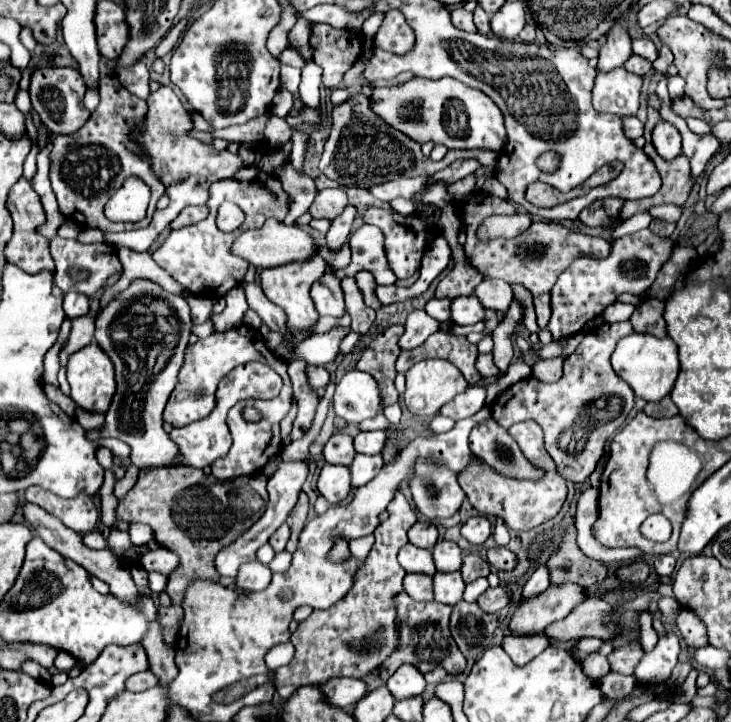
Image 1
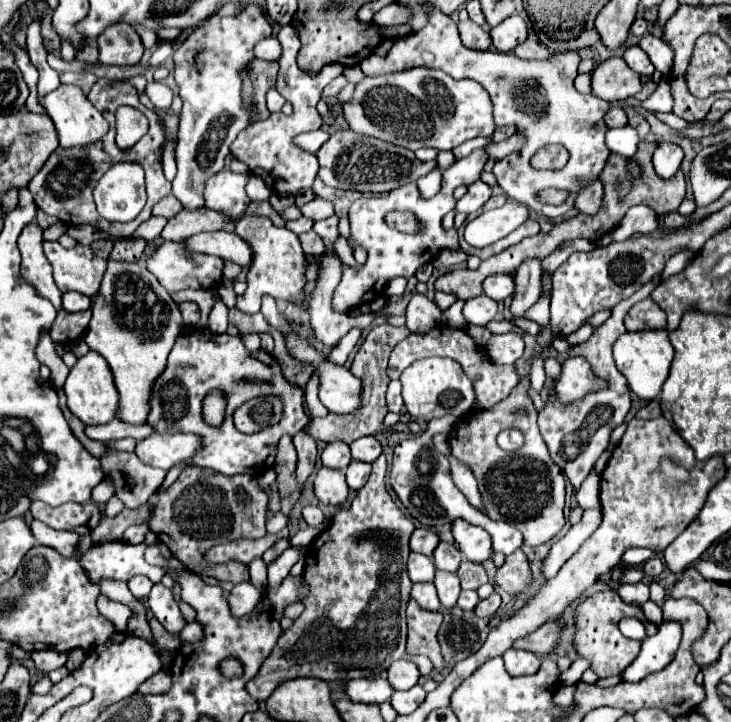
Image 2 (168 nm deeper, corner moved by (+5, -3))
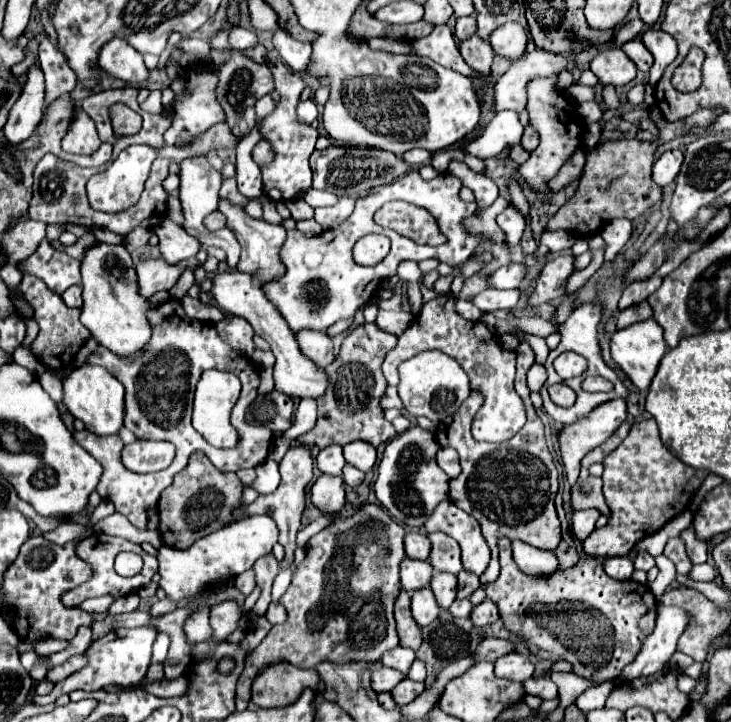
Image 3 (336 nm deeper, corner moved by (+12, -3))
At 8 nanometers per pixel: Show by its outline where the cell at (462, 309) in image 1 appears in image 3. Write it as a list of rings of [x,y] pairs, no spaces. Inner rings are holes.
[[[484,289],[482,293],[478,293],[472,303],[482,311],[482,313],[492,313],[498,309],[510,309],[518,303],[520,297],[520,289],[506,289],[506,291],[498,291],[498,289]]]

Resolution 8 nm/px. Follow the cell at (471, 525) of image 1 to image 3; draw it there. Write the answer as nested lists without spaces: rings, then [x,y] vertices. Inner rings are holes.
[[[442,501],[432,517],[426,521],[426,529],[442,531],[458,541],[462,549],[462,565],[466,571],[482,575],[490,561],[490,549],[480,533],[480,523],[476,523],[468,513],[456,509],[452,501]]]

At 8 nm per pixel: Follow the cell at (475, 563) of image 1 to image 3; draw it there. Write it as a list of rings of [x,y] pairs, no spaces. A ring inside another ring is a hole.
[[[462,569],[462,571],[458,573],[458,597],[460,597],[460,599],[470,597],[478,587],[480,587],[478,575],[468,573],[466,569]]]

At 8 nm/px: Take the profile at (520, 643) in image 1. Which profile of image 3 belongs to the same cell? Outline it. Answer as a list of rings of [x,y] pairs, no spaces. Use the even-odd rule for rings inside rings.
[[[508,653],[494,663],[496,677],[510,681],[526,681],[534,673],[534,665],[520,653]]]

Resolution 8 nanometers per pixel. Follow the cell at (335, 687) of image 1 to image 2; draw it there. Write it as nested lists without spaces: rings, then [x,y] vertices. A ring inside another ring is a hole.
[[[373,677],[373,679],[359,679],[359,681],[349,681],[347,683],[347,697],[357,703],[385,703],[393,695],[393,687],[389,685],[387,679]]]

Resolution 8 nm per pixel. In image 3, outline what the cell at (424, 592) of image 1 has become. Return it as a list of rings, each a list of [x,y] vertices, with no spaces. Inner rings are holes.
[[[424,587],[412,593],[412,615],[420,627],[430,625],[438,617],[438,613],[440,613],[440,607],[430,587]]]

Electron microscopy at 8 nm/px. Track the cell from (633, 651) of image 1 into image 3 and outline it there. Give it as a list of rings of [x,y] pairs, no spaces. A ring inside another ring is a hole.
[[[508,539],[500,543],[500,577],[484,585],[510,633],[528,641],[528,647],[544,659],[564,659],[574,665],[574,673],[596,681],[612,681],[634,661],[644,637],[652,633],[656,621],[656,597],[646,585],[634,581],[614,581],[602,569],[602,561],[582,557],[572,569],[558,571],[554,577],[532,577],[520,573],[512,561]],[[558,601],[570,601],[558,615]]]

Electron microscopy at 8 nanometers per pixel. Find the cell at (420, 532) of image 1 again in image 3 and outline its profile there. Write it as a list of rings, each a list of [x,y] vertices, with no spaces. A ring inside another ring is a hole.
[[[410,531],[404,537],[404,547],[406,547],[406,555],[412,559],[428,559],[430,553],[430,541],[428,535],[422,531]]]

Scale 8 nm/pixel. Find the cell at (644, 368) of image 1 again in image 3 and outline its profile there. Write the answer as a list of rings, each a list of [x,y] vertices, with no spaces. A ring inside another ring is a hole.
[[[646,319],[636,325],[630,325],[626,329],[620,329],[614,333],[610,349],[612,349],[614,363],[618,365],[620,371],[626,373],[626,377],[634,383],[634,387],[638,387],[640,391],[648,391],[650,383],[656,375],[656,369],[660,365],[660,359],[666,353],[666,343],[662,339],[662,327],[654,319]]]

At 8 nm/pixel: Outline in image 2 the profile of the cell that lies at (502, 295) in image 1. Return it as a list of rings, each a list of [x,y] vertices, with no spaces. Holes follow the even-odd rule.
[[[495,273],[483,281],[483,293],[495,301],[505,301],[515,291],[515,281],[509,273]]]

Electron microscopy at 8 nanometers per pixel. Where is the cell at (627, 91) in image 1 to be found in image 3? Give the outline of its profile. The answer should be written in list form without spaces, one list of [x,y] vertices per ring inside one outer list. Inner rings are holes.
[[[610,47],[600,51],[592,59],[590,71],[598,77],[600,85],[614,85],[614,87],[628,85],[636,77],[634,63],[624,55],[620,47]]]

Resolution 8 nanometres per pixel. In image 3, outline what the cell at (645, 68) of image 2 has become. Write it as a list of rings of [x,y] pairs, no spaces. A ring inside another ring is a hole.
[[[628,41],[628,43],[622,45],[622,51],[634,61],[636,69],[638,71],[644,71],[644,73],[650,69],[650,65],[654,61],[652,55],[650,55],[650,51],[644,47],[642,41]]]

